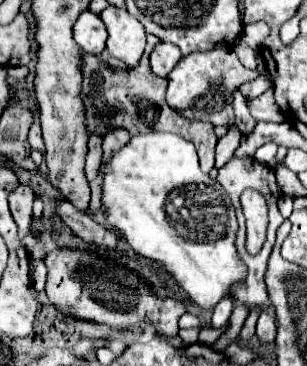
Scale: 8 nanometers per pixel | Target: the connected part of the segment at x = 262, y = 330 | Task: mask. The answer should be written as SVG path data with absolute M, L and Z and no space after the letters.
M260 313L257 321L257 335L259 335L261 343L273 343L276 337L276 331L275 317L271 313Z

